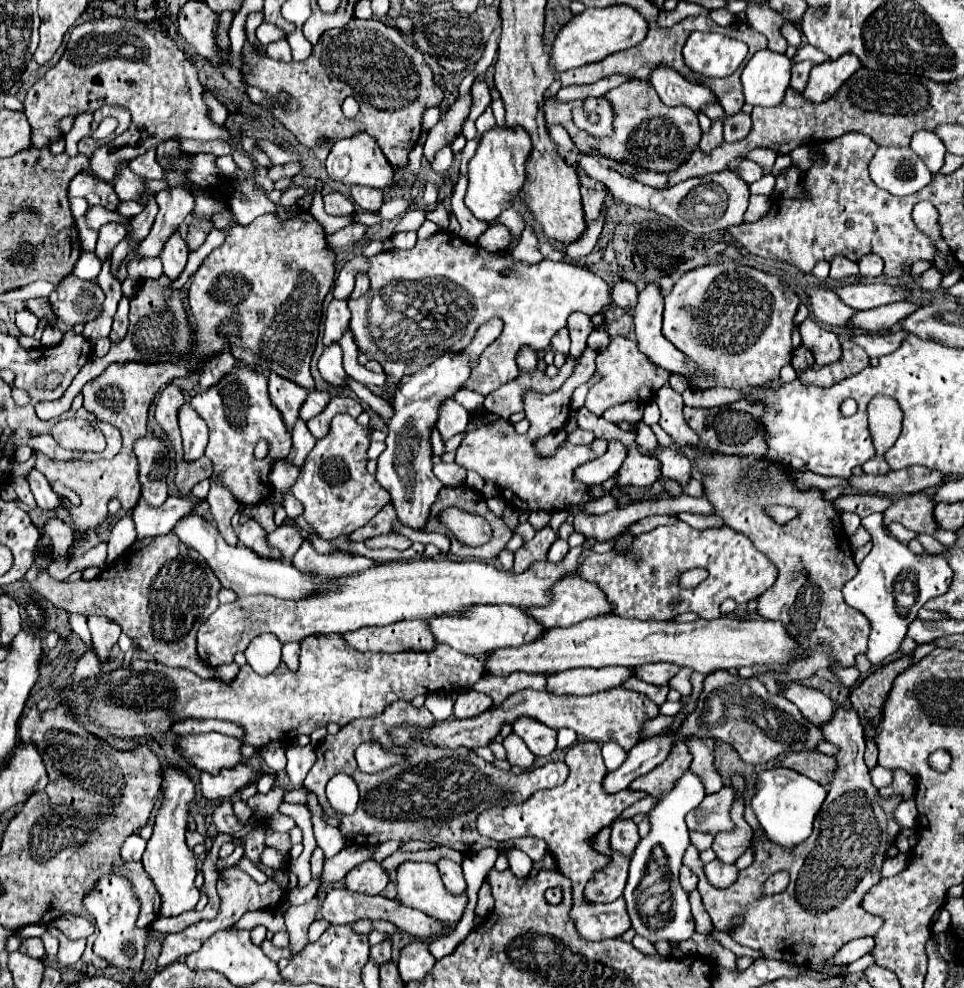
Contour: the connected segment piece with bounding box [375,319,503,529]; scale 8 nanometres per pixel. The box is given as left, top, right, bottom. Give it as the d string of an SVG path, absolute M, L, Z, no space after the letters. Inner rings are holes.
M501 319L487 321L477 331L473 343L469 345L469 351L445 353L443 357L437 357L429 367L423 367L417 373L403 377L399 389L395 391L393 397L395 415L389 421L389 435L385 441L387 449L377 459L375 479L385 491L389 491L391 503L395 505L399 519L411 529L421 529L425 525L429 509L437 499L439 489L443 487L441 481L431 471L431 447L429 447L429 429L437 421L437 409L441 401L453 397L453 393L463 387L473 367L473 359L479 355L481 349L485 349L491 341L495 341L501 335L501 329L503 329ZM399 459L409 459L409 463L401 465Z

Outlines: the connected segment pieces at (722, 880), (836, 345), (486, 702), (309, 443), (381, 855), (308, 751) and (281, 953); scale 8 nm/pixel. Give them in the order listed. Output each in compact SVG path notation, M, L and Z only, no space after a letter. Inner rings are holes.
M713 859L711 863L705 863L705 875L713 887L729 887L733 881L737 881L739 869L735 865Z
M807 317L799 325L803 345L813 353L819 367L837 363L841 359L841 343L833 331L823 329L813 317Z
M467 691L467 693L459 693L455 699L455 707L453 707L453 715L457 719L471 719L477 717L481 713L485 713L485 709L489 709L493 703L487 695L477 693L477 691Z
M297 419L295 425L293 425L293 447L291 447L291 453L287 455L287 459L301 467L305 457L313 449L313 445L315 445L315 437L309 433L305 421Z
M389 840L379 845L379 849L375 851L373 860L377 862L383 861L386 857L394 853L401 846L401 841Z
M311 744L305 746L287 745L287 775L293 787L301 787L311 765L316 761L316 751Z
M265 939L263 943L261 943L261 949L267 953L267 957L269 959L273 959L273 961L279 961L279 959L289 959L291 957L291 949L289 947L283 947L283 949L279 949L279 947L275 947L269 939Z

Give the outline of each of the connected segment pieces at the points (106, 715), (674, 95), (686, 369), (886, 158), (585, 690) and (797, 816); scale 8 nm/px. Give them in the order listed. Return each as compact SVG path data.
M319 635L307 637L301 641L301 655L299 655L299 669L291 671L285 669L281 663L269 675L257 675L251 665L243 665L233 679L233 685L221 685L221 681L201 681L189 669L173 669L165 667L157 661L143 661L135 659L131 669L119 669L109 675L103 675L97 685L91 689L93 701L89 703L89 717L95 723L109 727L111 735L115 737L137 737L137 735L155 735L169 731L171 723L191 717L191 719L219 719L231 721L243 727L245 745L263 747L269 741L283 741L297 735L309 735L317 727L327 727L327 719L335 719L331 723L345 725L359 717L379 717L387 705L405 697L405 701L413 701L417 695L429 695L433 691L455 693L461 687L473 687L485 673L485 667L477 659L469 659L459 651L445 649L445 643L437 641L437 649L433 653L417 653L417 651L401 651L401 653L361 653L345 645L341 635Z
M655 67L651 75L651 85L659 93L661 101L669 107L687 105L693 111L701 113L705 107L719 103L717 95L699 83L689 83L685 77L681 77L677 71L669 67Z
M647 283L639 293L639 305L635 307L635 335L639 349L659 367L669 373L679 373L691 377L695 367L693 363L677 351L661 333L661 313L663 313L663 295L657 283Z
M879 147L869 163L869 175L877 187L893 195L911 195L931 181L931 171L911 149Z
M609 667L609 669L567 669L565 673L555 673L547 677L547 691L561 693L561 695L591 695L597 691L621 687L623 681L633 677L631 667Z
M785 767L763 769L757 775L751 809L759 819L763 831L767 833L769 841L785 849L791 849L793 845L801 845L801 841L805 841L811 835L813 819L825 801L825 793L827 789L823 785L819 785L817 781L811 781L809 777L793 769L785 769Z

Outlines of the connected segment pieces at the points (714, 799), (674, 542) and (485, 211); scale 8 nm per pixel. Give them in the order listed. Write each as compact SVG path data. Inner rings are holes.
M723 787L717 793L711 793L703 799L703 803L693 809L685 821L691 831L717 835L723 831L733 831L735 825L731 821L731 805L735 801L735 793L729 787Z
M679 521L677 525L665 525L637 535L633 541L633 555L619 557L613 551L605 555L587 555L579 575L599 583L615 605L615 615L641 621L669 621L685 611L695 611L703 619L717 619L723 599L733 597L737 603L757 599L775 583L777 569L745 535L729 527L699 531ZM696 567L708 570L709 577L697 589L679 589L679 575L685 569Z
M493 127L479 139L475 155L469 159L469 189L465 205L483 221L495 221L501 211L511 205L513 195L521 191L525 181L525 161L531 153L531 137L521 127Z

